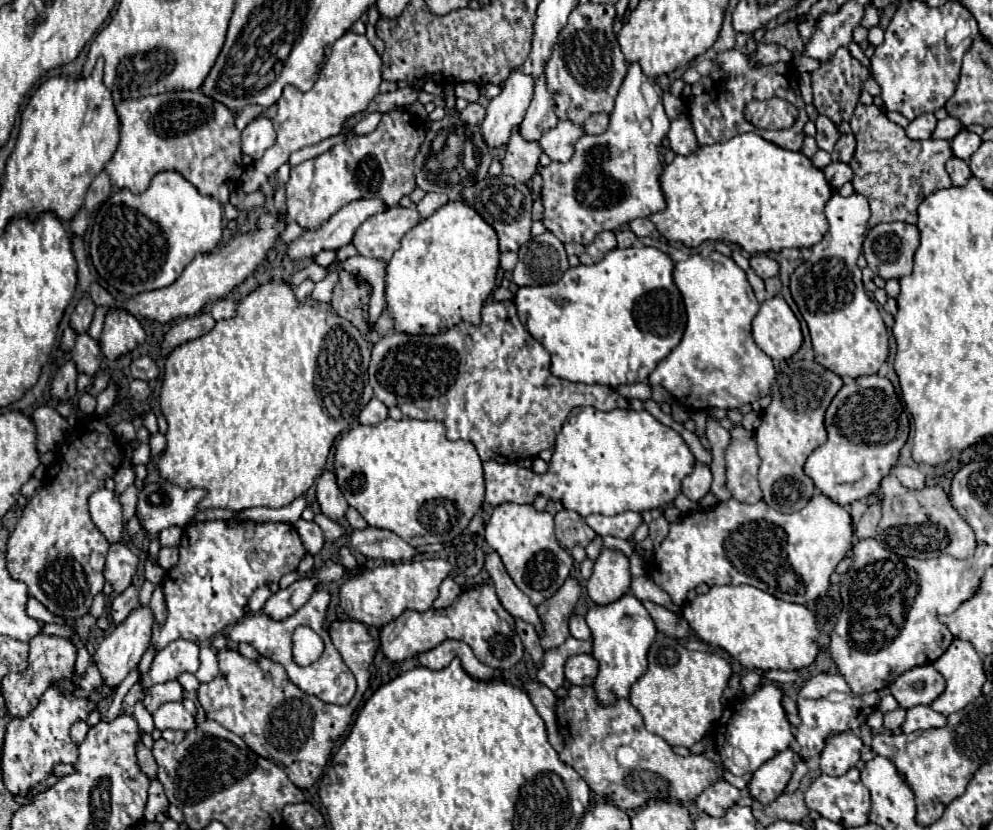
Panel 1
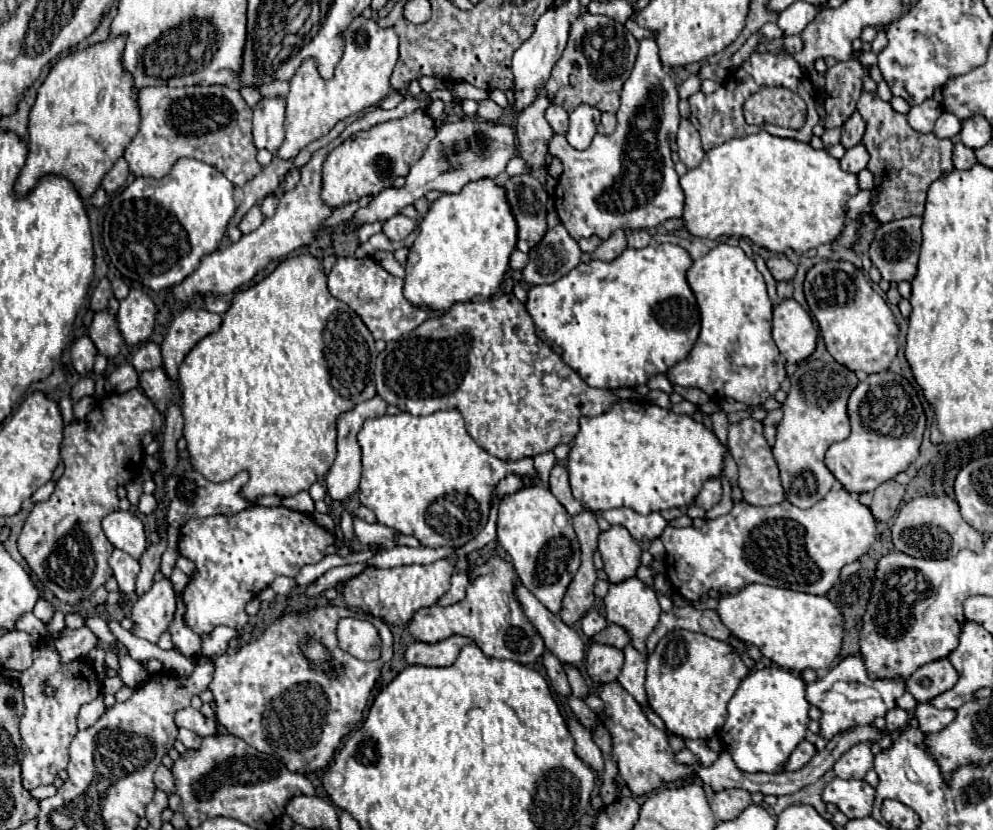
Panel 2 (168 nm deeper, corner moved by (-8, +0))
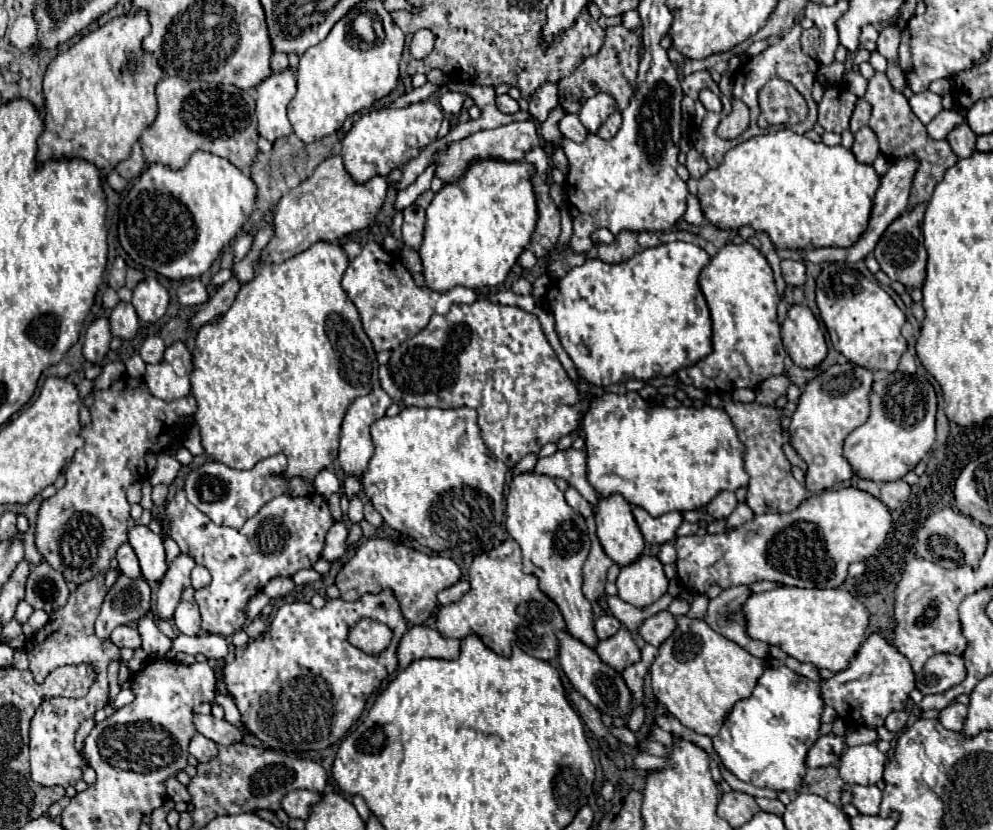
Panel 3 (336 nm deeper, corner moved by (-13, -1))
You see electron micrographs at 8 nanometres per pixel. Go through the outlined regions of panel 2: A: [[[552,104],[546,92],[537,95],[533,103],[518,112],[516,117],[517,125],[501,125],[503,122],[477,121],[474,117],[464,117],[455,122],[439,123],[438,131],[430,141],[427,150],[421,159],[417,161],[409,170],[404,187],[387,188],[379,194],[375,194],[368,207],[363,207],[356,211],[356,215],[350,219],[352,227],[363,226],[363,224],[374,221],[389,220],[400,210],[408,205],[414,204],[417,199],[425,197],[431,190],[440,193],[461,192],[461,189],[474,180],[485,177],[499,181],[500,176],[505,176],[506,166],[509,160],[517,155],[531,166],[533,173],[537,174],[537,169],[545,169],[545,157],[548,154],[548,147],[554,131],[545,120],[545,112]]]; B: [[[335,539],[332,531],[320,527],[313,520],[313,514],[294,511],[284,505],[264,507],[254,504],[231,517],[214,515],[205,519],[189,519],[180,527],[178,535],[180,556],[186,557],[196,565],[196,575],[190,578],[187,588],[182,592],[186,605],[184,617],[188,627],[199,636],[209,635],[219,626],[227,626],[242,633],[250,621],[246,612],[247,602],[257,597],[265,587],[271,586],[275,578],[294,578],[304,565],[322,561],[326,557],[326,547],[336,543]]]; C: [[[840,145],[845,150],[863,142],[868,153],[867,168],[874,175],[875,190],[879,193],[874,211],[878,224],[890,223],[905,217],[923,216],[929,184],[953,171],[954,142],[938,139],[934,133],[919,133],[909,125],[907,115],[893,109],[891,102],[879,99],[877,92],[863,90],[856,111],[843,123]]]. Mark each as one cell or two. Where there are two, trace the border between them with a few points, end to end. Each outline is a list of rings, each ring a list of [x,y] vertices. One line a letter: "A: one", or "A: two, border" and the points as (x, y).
A: two, border (514, 126), (516, 140), (518, 154)
B: one
C: two, border (856, 109), (865, 124), (864, 133), (861, 137), (862, 141)

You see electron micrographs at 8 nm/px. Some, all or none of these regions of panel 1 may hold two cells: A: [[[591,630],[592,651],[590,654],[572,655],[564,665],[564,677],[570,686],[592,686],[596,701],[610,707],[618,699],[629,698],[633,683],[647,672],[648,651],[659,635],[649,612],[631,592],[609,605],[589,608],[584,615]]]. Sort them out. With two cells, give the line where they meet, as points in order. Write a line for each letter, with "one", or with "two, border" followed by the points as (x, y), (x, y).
A: two, border (590, 653), (597, 664), (597, 672), (591, 683), (592, 685)

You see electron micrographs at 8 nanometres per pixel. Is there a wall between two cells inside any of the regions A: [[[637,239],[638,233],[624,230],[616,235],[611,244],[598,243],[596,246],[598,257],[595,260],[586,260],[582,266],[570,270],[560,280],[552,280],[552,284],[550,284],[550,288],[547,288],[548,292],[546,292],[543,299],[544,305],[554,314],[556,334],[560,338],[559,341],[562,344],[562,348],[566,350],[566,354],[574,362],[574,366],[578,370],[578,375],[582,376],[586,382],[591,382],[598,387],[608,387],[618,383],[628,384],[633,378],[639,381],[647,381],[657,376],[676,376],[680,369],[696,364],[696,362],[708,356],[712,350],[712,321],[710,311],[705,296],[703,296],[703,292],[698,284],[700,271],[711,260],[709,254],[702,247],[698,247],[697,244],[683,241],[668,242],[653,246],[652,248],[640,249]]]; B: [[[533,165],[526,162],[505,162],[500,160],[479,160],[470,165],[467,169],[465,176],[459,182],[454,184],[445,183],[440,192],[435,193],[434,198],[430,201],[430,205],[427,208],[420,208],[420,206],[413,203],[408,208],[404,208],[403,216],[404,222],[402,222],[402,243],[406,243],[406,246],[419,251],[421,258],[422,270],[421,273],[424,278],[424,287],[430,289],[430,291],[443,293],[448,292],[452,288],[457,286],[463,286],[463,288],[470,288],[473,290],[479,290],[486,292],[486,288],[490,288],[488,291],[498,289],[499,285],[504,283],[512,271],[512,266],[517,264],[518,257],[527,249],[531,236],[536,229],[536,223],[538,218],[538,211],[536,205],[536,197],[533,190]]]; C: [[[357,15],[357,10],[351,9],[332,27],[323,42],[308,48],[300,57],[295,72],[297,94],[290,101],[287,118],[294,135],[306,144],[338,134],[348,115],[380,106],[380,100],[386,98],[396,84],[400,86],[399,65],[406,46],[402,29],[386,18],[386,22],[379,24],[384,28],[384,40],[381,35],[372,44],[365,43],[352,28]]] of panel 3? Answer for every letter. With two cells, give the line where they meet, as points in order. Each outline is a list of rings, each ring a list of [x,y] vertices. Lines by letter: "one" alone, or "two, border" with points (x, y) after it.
A: two, border (640, 249), (628, 259), (617, 263), (607, 263), (597, 258)
B: two, border (425, 208), (423, 234), (419, 250)
C: one

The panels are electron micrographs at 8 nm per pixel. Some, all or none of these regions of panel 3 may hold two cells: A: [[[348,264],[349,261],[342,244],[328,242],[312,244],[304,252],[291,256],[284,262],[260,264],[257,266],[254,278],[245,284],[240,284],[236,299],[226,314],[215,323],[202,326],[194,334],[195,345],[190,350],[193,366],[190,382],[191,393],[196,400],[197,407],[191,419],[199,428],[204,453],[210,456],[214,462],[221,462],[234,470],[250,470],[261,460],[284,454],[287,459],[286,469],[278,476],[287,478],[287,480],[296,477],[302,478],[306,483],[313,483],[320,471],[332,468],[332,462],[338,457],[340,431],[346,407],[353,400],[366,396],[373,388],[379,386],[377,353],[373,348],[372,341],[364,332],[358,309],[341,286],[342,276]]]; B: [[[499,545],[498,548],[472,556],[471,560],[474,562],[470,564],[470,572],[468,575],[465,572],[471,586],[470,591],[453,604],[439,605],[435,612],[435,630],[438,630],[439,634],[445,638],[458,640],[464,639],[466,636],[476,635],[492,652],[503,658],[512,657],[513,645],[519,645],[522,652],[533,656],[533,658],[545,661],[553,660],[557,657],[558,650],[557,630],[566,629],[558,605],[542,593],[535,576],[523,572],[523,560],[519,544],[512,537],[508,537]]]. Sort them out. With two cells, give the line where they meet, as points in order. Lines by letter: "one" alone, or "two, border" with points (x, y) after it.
A: one
B: one

